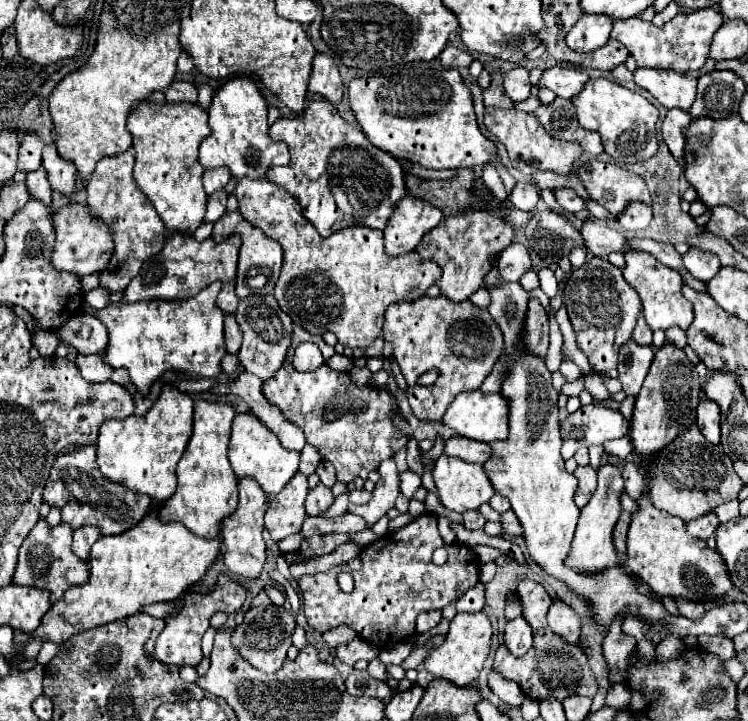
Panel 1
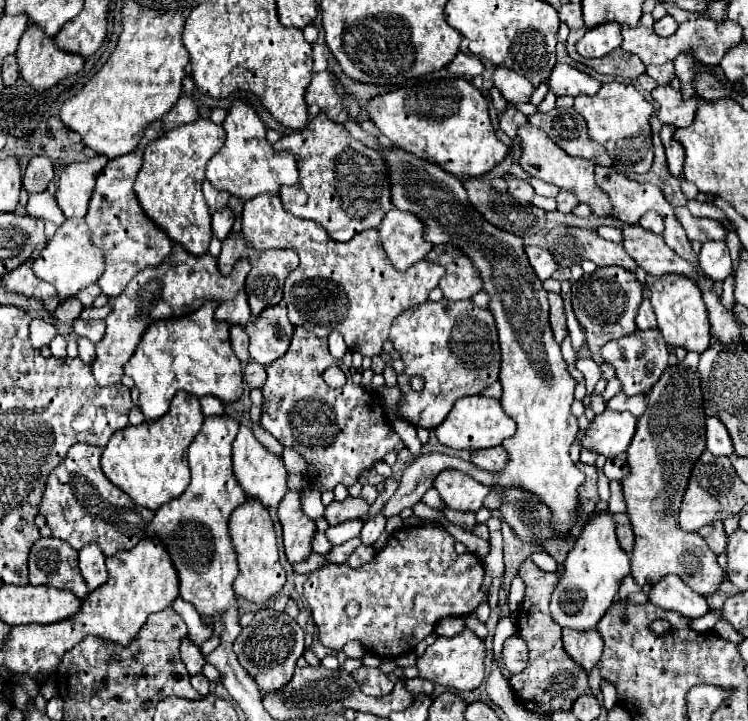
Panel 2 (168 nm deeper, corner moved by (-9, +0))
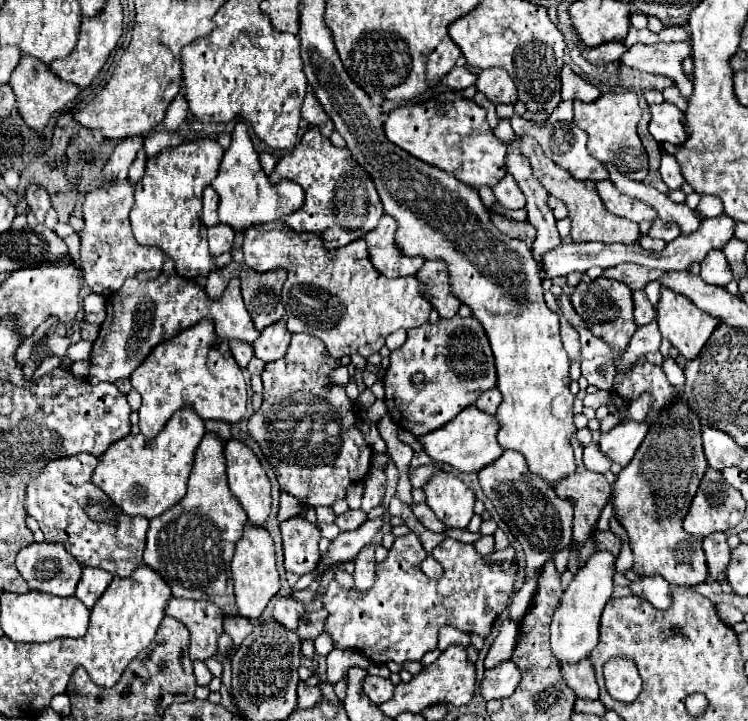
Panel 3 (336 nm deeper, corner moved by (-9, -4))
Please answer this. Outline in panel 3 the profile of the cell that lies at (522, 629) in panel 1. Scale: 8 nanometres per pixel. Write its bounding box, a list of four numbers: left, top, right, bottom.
[481,660,521,700]

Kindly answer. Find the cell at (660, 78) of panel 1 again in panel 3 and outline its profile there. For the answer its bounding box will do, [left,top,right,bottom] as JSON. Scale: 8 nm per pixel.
[649,102,687,144]

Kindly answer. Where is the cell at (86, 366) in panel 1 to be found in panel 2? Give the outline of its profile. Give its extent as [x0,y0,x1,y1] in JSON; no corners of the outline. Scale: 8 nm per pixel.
[91,244,251,386]

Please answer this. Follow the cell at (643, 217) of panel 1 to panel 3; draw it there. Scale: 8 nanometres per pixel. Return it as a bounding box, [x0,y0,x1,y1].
[649,218,679,242]

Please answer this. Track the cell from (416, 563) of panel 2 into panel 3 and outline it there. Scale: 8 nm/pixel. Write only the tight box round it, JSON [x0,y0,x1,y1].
[323,534,517,664]

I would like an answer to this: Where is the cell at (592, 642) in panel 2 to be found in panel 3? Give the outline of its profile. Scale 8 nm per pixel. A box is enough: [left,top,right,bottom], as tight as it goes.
[561,658,599,700]

